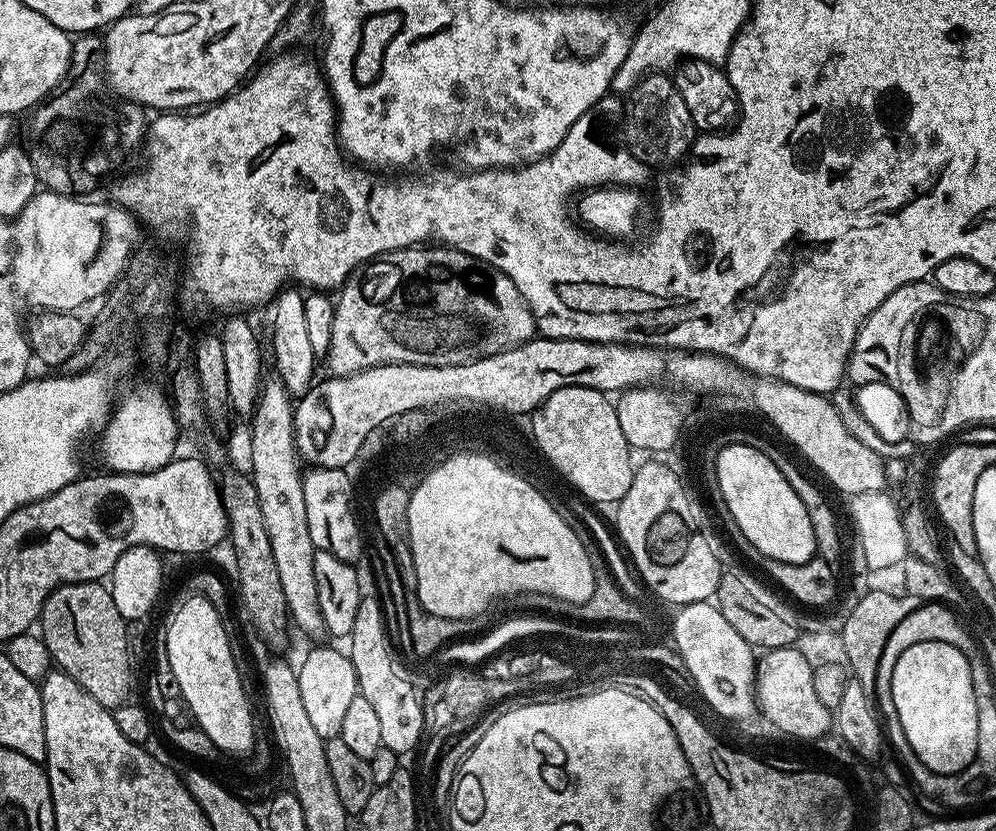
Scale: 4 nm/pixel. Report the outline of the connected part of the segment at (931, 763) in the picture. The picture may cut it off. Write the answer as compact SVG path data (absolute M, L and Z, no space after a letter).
M923 640L910 646L894 666L890 703L897 710L899 724L914 754L929 770L951 776L976 757L976 687L972 685L968 659L959 646L947 640Z

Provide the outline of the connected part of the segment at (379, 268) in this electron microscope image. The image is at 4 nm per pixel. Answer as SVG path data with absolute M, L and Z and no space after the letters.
M413 246L410 248L399 248L396 252L383 252L374 260L369 260L367 264L360 265L351 277L344 281L335 297L334 322L332 323L332 337L330 338L330 350L326 357L328 372L332 376L350 376L360 372L365 368L374 367L380 364L418 364L438 367L440 365L455 364L462 356L468 352L476 352L477 357L492 356L495 352L502 352L505 348L513 348L517 344L527 344L529 340L537 335L538 329L532 312L529 311L514 282L502 270L498 270L489 264L483 264L470 254L459 252L456 248L447 246Z

